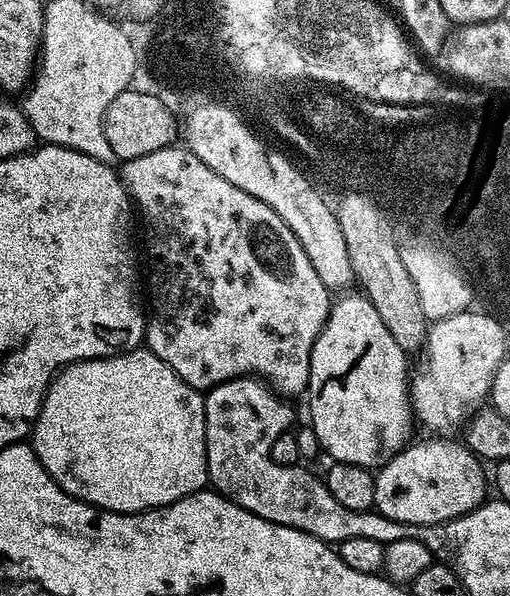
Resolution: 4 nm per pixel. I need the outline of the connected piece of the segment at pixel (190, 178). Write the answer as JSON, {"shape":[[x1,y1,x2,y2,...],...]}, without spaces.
{"shape":[[179,144,165,146,160,151,146,153,145,156,124,161,121,166,121,177,123,187,127,189,127,194,131,197,138,217,140,214,144,224,147,225,147,274,145,270,145,278,146,281,148,278,151,283,148,286,146,283,145,294,146,297,147,294,151,297,151,306,149,302,145,335,146,349,154,352,161,360,165,360,169,364,169,368,173,368,173,372,177,372,177,376,181,376,185,385,200,392,212,390,225,380,254,376,264,379,267,385,280,396,302,395,309,384,313,344,325,328,331,311,333,294,325,284,321,284,321,276,317,276,309,256,305,256,305,248,301,248,301,244,295,233,289,228,289,224,285,224,285,220,281,220,281,216,277,216,277,212,273,212,273,208,269,208,269,204,249,196,249,192,237,188,237,184,229,184,229,180,225,180,225,176,217,176,217,172,213,172,213,168,209,168,209,164,205,164,205,160,197,160,197,156,193,156,191,150]]}

